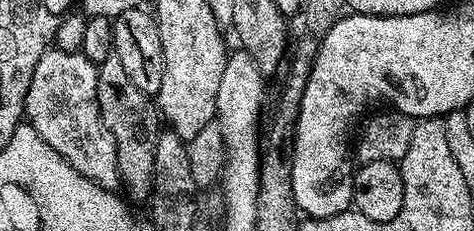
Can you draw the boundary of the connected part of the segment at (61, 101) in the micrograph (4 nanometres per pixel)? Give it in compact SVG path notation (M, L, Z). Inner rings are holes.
M51 46L44 53L39 62L37 62L36 69L33 72L32 81L29 83L28 94L24 100L25 120L26 123L33 126L33 130L37 130L37 134L48 144L53 150L57 150L57 154L61 154L65 158L65 162L69 162L69 166L73 166L73 170L77 170L85 178L89 178L94 184L99 184L102 188L109 188L112 190L120 187L121 181L119 179L119 167L117 166L117 154L115 150L115 143L113 138L108 136L106 128L104 128L101 118L99 117L99 107L97 106L97 78L99 77L99 70L96 64L89 58L85 58L82 51L66 52L56 46Z

